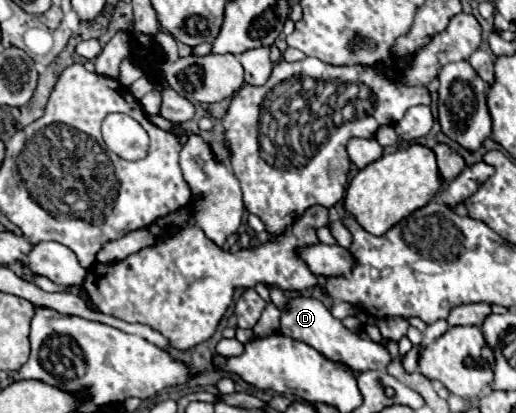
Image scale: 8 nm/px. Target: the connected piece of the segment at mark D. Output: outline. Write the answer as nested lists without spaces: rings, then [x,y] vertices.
[[[291,296],[281,310],[281,334],[305,342],[313,346],[319,354],[323,354],[327,360],[343,364],[349,368],[349,372],[365,372],[365,370],[385,370],[389,364],[389,352],[385,346],[359,338],[355,332],[347,330],[341,320],[333,318],[333,314],[319,302],[317,298],[307,298],[307,296]]]

